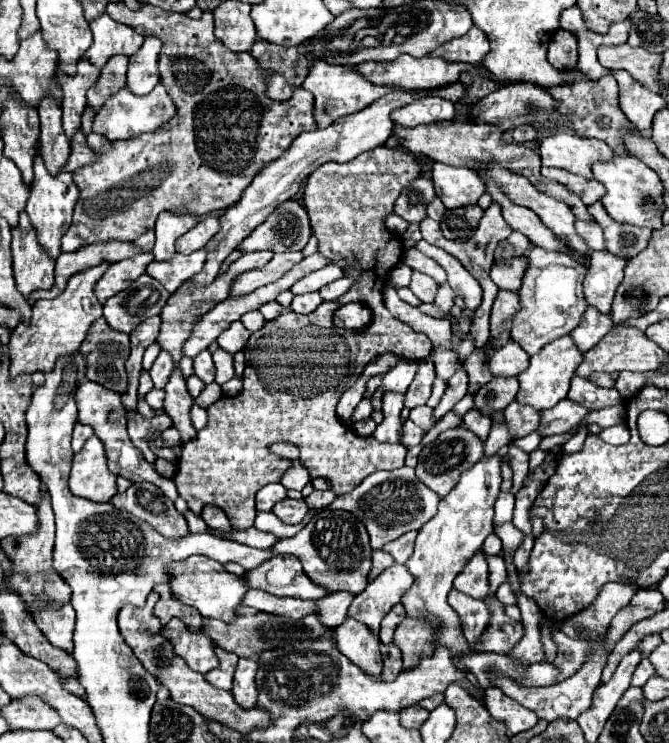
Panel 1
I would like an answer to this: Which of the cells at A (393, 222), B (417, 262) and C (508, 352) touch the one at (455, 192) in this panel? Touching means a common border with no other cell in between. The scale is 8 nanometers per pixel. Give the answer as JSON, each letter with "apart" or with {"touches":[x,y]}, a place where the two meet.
{"A":"apart","B":"apart","C":"apart"}

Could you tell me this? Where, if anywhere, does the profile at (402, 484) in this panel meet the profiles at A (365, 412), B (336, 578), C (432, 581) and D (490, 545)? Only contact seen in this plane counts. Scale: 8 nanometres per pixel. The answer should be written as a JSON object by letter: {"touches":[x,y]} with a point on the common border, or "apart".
{"A":"apart","B":{"touches":[358,519]},"C":{"touches":[433,515]},"D":"apart"}

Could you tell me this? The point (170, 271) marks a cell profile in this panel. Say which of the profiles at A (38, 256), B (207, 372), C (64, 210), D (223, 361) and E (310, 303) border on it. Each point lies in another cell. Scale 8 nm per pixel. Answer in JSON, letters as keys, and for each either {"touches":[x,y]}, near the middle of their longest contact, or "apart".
{"A":"apart","B":"apart","C":"apart","D":"apart","E":"apart"}

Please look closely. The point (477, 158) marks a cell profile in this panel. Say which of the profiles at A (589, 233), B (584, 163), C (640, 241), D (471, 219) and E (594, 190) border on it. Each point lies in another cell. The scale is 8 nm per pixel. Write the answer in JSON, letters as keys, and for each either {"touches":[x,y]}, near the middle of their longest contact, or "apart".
{"A":{"touches":[584,220]},"B":{"touches":[540,158]},"C":{"touches":[590,214]},"D":"apart","E":{"touches":[563,185]}}

